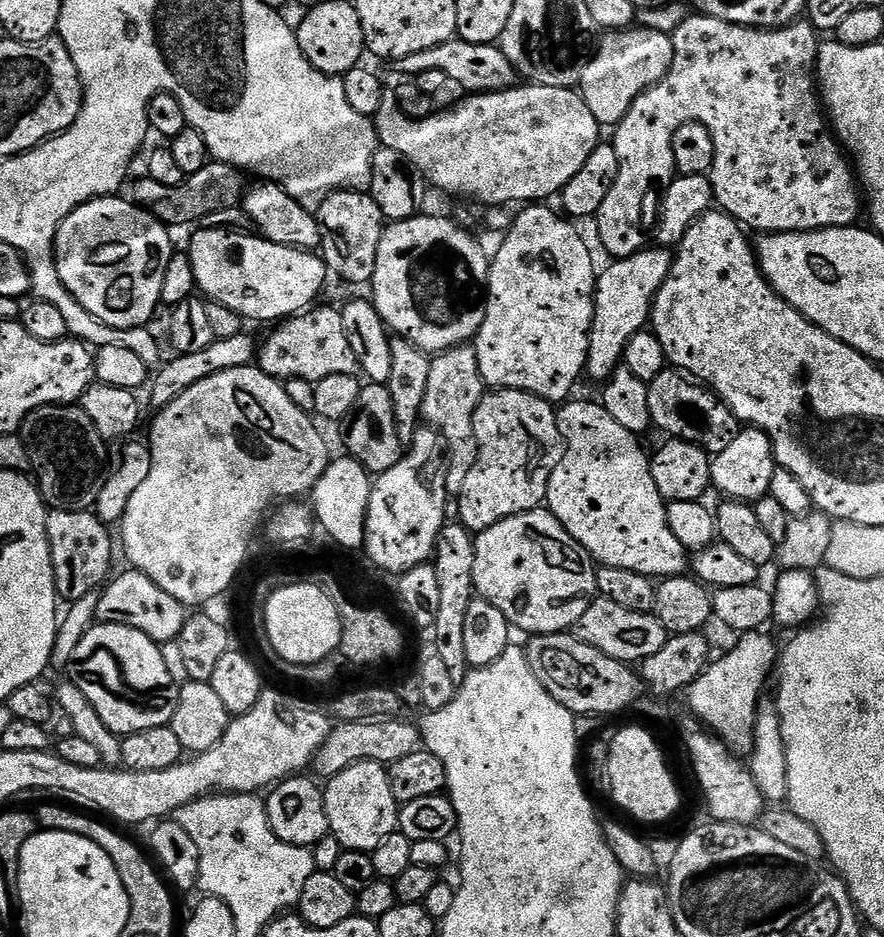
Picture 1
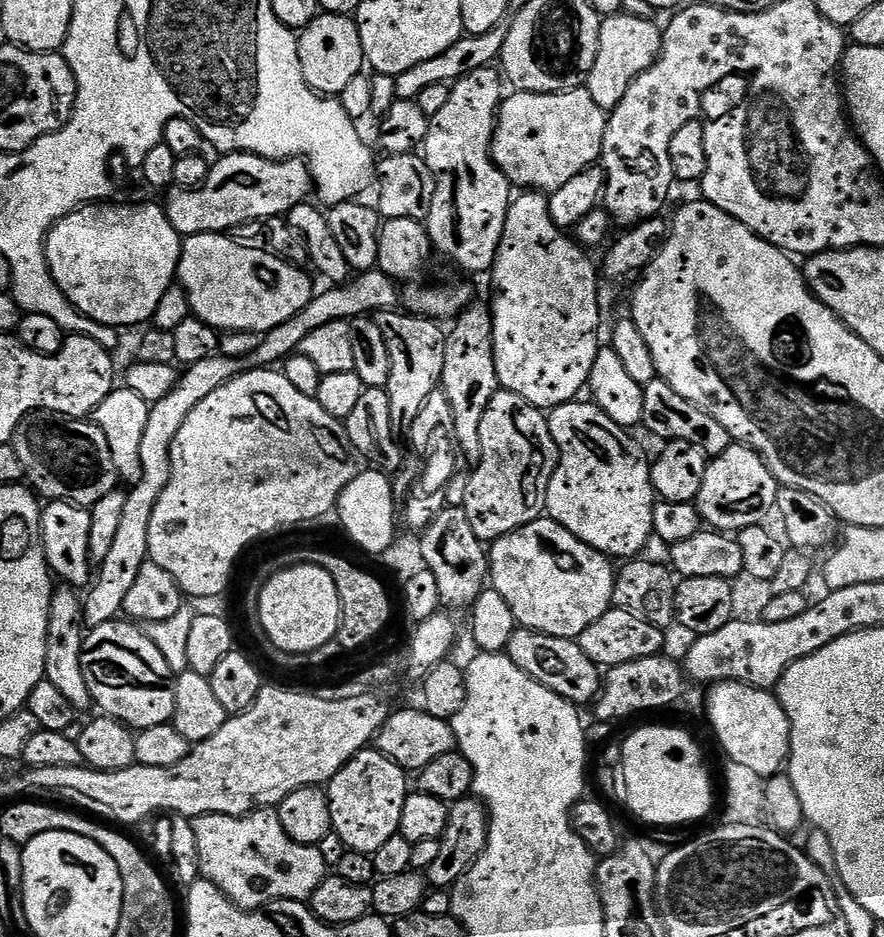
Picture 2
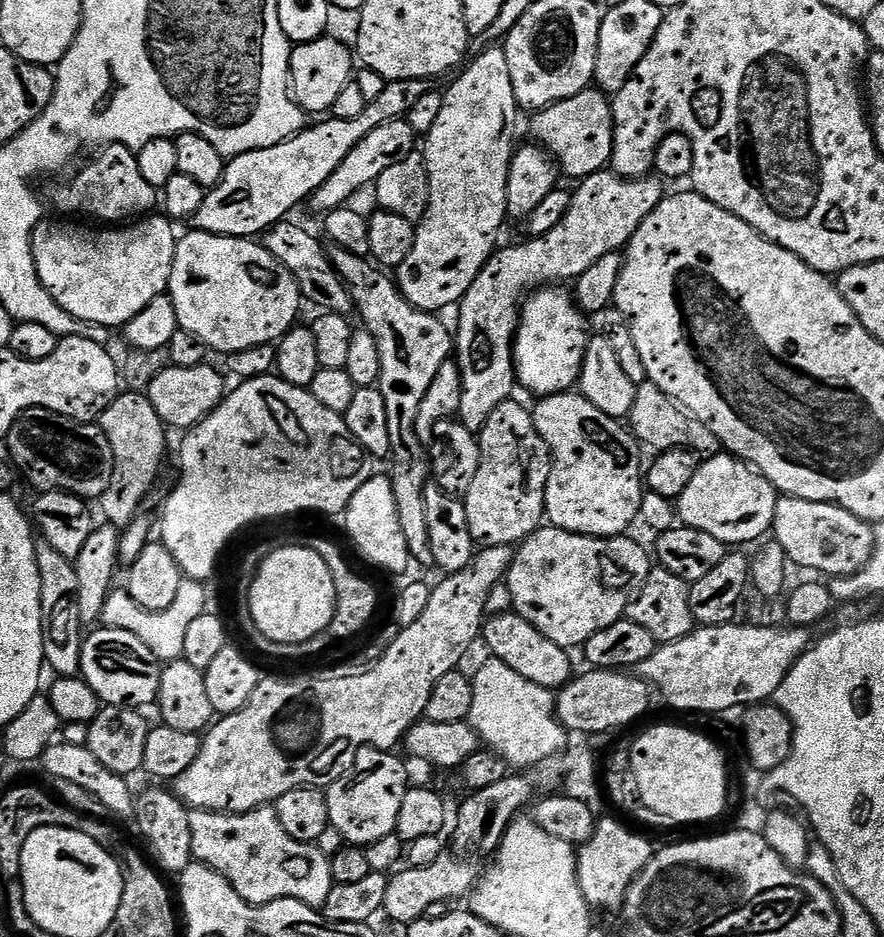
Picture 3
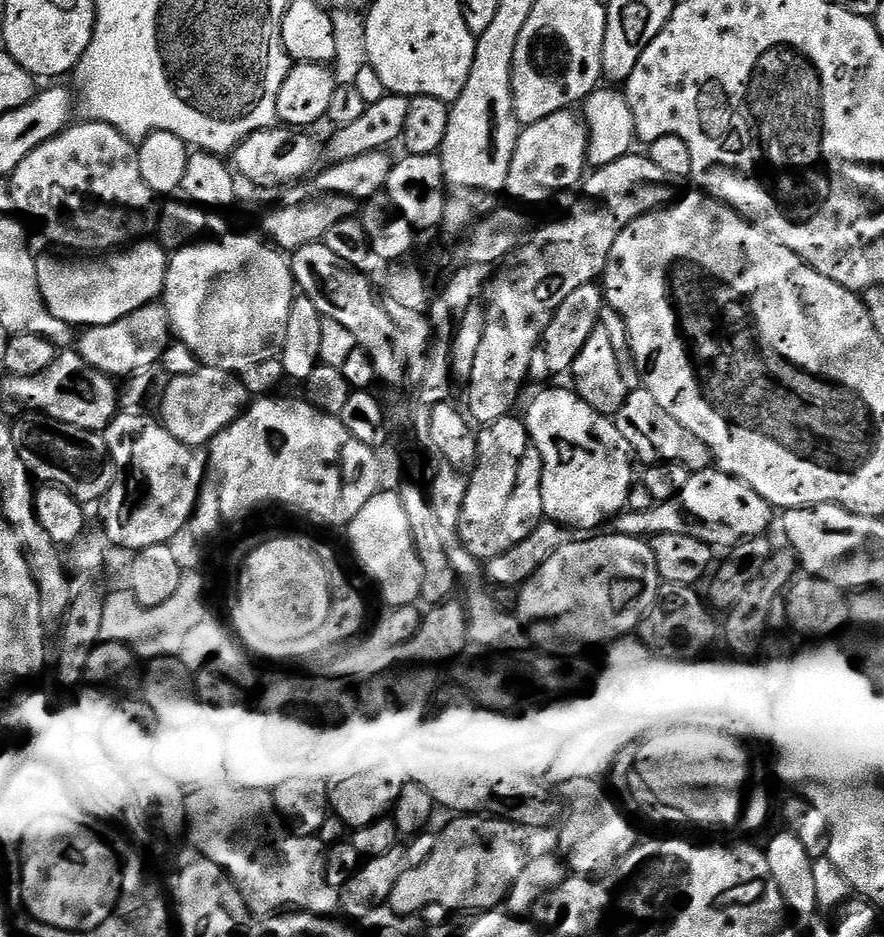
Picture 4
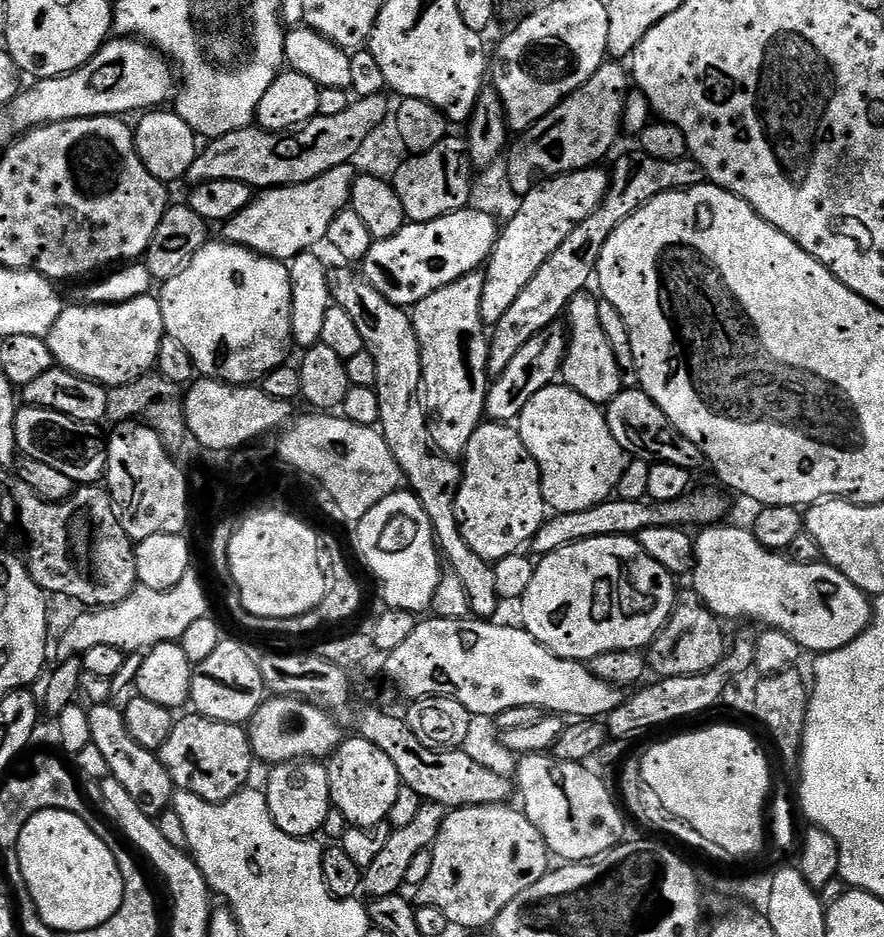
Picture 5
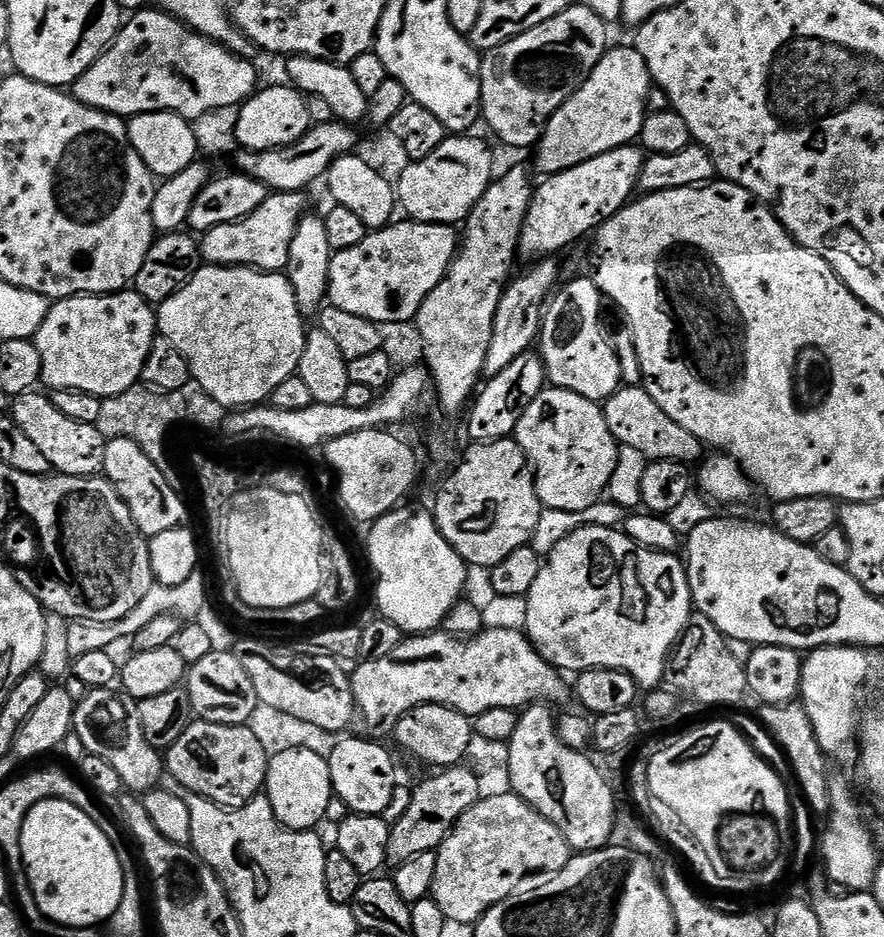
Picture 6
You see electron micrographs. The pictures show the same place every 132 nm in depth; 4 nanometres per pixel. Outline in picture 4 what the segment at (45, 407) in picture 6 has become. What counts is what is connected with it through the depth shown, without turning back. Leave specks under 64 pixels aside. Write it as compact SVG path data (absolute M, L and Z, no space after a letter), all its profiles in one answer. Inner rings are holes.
M21 412L15 419L11 421L14 446L37 481L62 488L81 502L103 501L116 477L116 464L101 433L58 422L43 412Z

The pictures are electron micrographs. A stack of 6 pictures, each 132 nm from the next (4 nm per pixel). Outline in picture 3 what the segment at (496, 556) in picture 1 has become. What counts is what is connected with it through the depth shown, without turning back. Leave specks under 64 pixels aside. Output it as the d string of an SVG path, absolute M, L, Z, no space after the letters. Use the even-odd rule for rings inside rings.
M541 526L537 528L527 540L523 541L523 543L515 549L512 565L506 577L506 583L512 595L512 607L514 611L526 622L533 624L539 632L546 634L546 638L550 638L550 642L554 642L558 646L569 650L579 649L594 634L598 634L598 630L606 630L606 626L610 626L614 622L622 619L628 611L629 602L635 598L636 593L640 591L640 587L646 582L646 578L653 570L654 560L650 555L649 549L647 552L638 541L628 539L629 537L627 535L601 538L598 536L579 536L576 532L567 532L561 528L553 528L551 526Z

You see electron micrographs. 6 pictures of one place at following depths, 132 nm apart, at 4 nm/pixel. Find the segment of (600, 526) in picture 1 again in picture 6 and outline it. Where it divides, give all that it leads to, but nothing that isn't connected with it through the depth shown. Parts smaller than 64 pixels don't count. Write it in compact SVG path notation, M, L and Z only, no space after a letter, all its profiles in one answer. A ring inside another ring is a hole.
M545 387L534 402L530 402L526 414L522 414L514 439L529 462L536 481L536 493L544 508L567 512L586 510L607 493L610 474L614 474L618 445L610 434L610 426L606 426L604 409L597 401L582 398L582 394L574 394L565 388Z

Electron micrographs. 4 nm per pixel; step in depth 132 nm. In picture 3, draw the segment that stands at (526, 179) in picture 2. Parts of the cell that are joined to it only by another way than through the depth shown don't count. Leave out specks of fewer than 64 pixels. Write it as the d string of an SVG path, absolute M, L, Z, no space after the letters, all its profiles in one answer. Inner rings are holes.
M589 86L562 102L541 108L532 120L531 139L550 150L559 171L568 176L583 178L609 167L612 158L612 102L605 93Z

